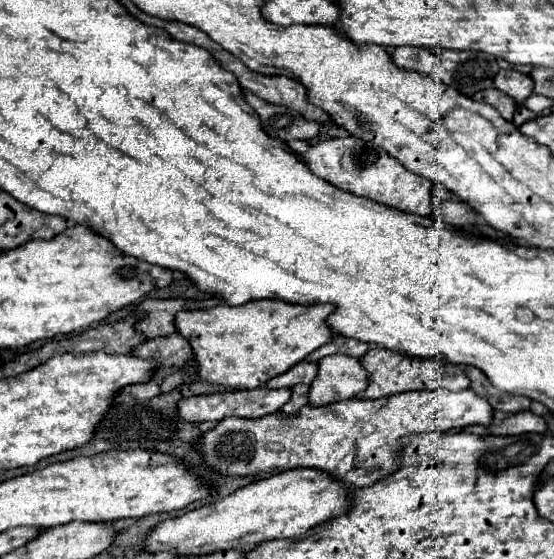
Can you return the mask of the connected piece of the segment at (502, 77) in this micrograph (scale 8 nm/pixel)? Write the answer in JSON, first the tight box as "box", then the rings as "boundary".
{"box":[494,69,534,105],"boundary":[[[500,69],[498,75],[494,77],[494,87],[500,89],[502,93],[506,93],[508,97],[512,97],[516,101],[516,105],[524,105],[524,101],[532,93],[534,83],[532,83],[530,75],[524,75],[514,69]]]}

